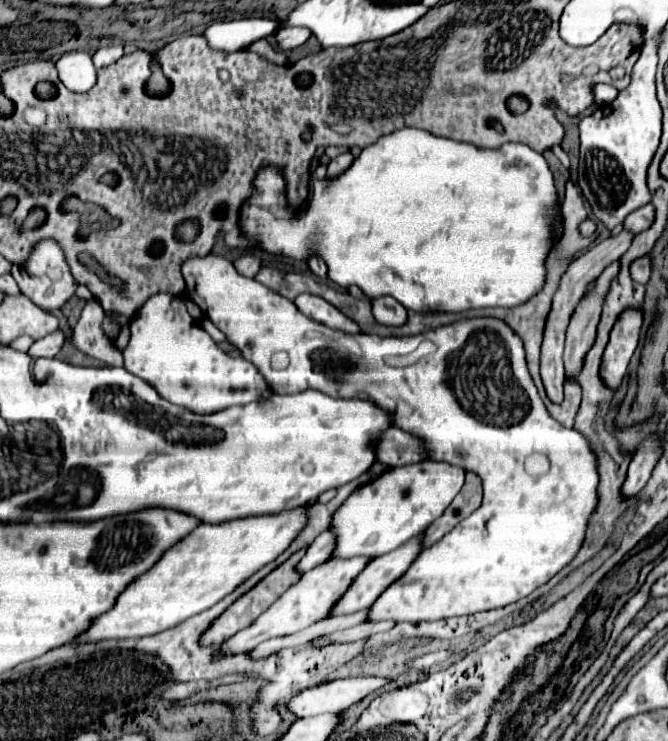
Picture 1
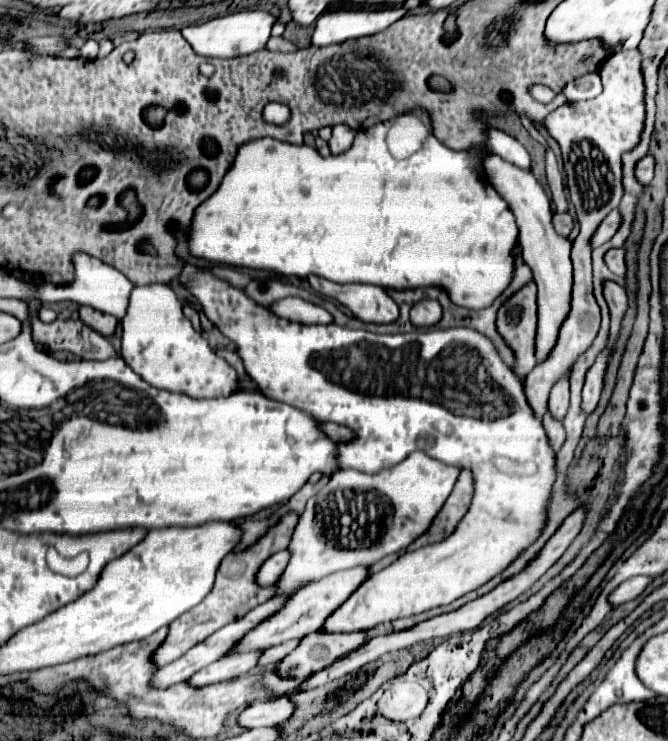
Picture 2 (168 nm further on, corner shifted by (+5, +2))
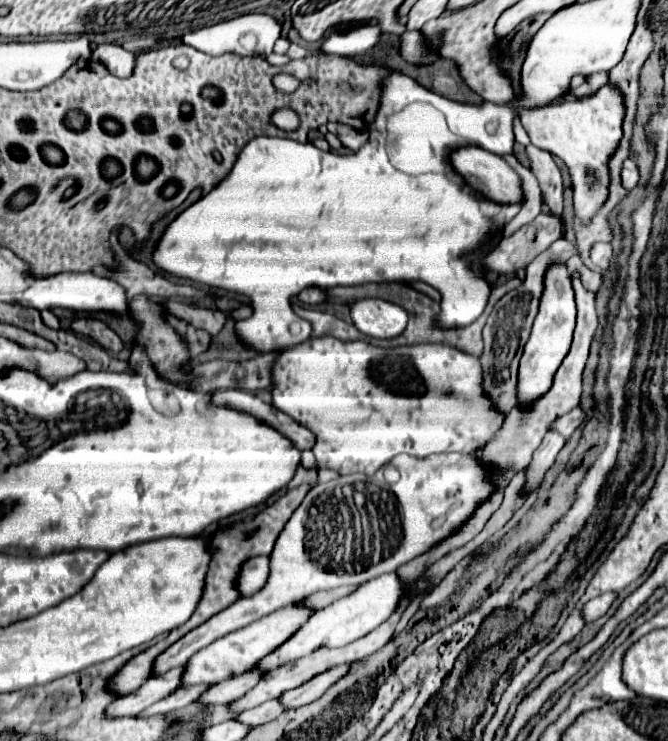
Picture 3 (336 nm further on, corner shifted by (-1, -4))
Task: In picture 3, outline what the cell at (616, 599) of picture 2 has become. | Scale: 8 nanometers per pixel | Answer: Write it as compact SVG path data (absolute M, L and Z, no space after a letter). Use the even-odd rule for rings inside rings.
M604 593L604 595L588 601L588 603L584 605L584 609L582 609L584 619L586 619L586 621L596 621L598 617L606 615L606 611L612 607L612 603L616 601L616 597L618 597L618 593Z

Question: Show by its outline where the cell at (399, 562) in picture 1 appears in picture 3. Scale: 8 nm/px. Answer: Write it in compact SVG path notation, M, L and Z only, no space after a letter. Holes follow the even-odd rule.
M292 603L288 607L282 607L282 609L266 615L266 617L262 617L260 621L250 623L248 627L242 627L234 633L220 637L218 641L210 643L208 647L200 649L200 653L190 657L182 685L220 683L220 681L224 681L232 675L238 675L238 673L252 669L254 665L258 665L258 661L262 661L262 657L266 657L274 649L278 649L278 645L282 645L282 641L290 639L298 631L298 625L306 623L306 619L310 619L312 613L316 613L314 607L308 607L308 605L302 605L302 603Z

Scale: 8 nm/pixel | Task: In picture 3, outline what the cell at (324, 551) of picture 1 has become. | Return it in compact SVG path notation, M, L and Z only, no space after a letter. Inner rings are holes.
M252 557L242 565L242 573L238 577L238 589L244 597L254 595L258 589L262 589L262 585L266 585L270 577L268 563L270 557Z

